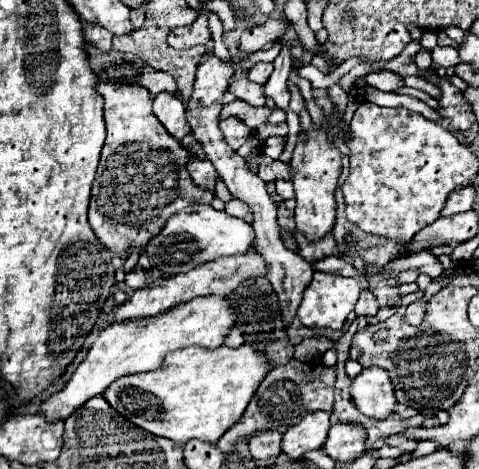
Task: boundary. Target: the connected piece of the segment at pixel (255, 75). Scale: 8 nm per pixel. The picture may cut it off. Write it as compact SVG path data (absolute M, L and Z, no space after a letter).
M257 63L257 65L247 73L247 77L249 77L249 81L253 81L253 83L265 85L267 79L271 77L271 71L273 71L273 63Z

